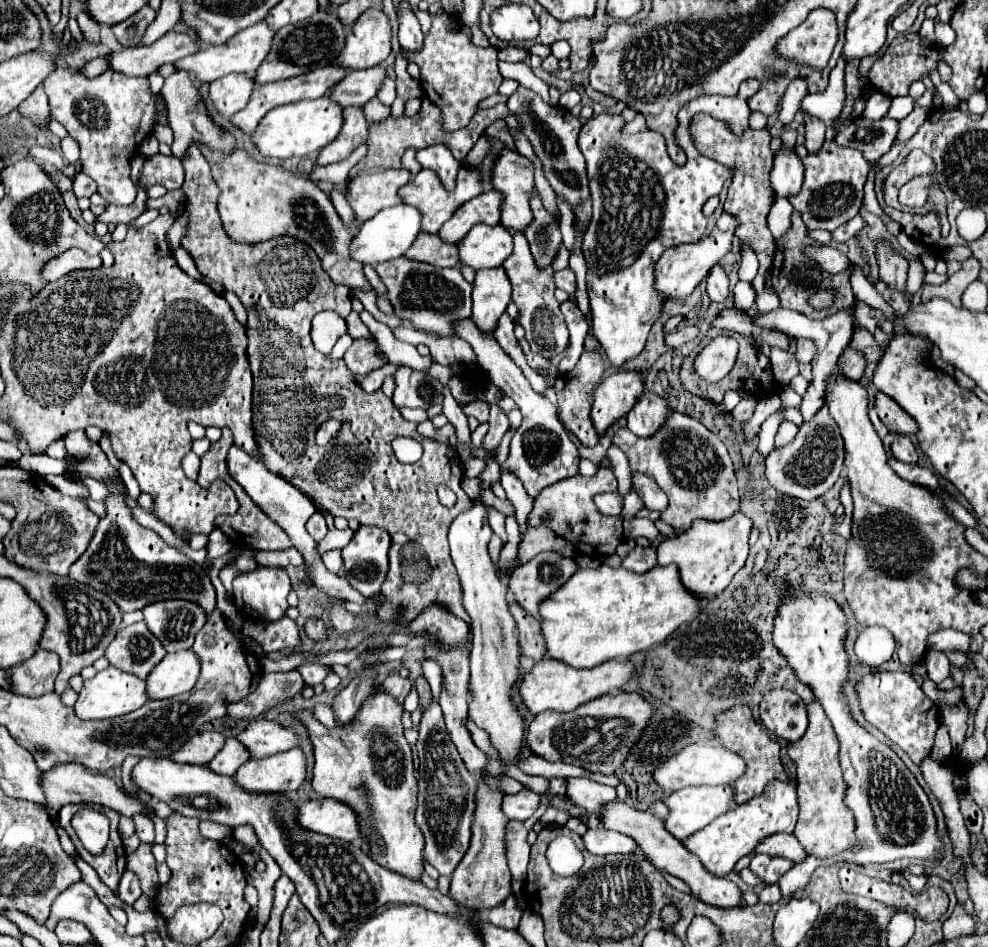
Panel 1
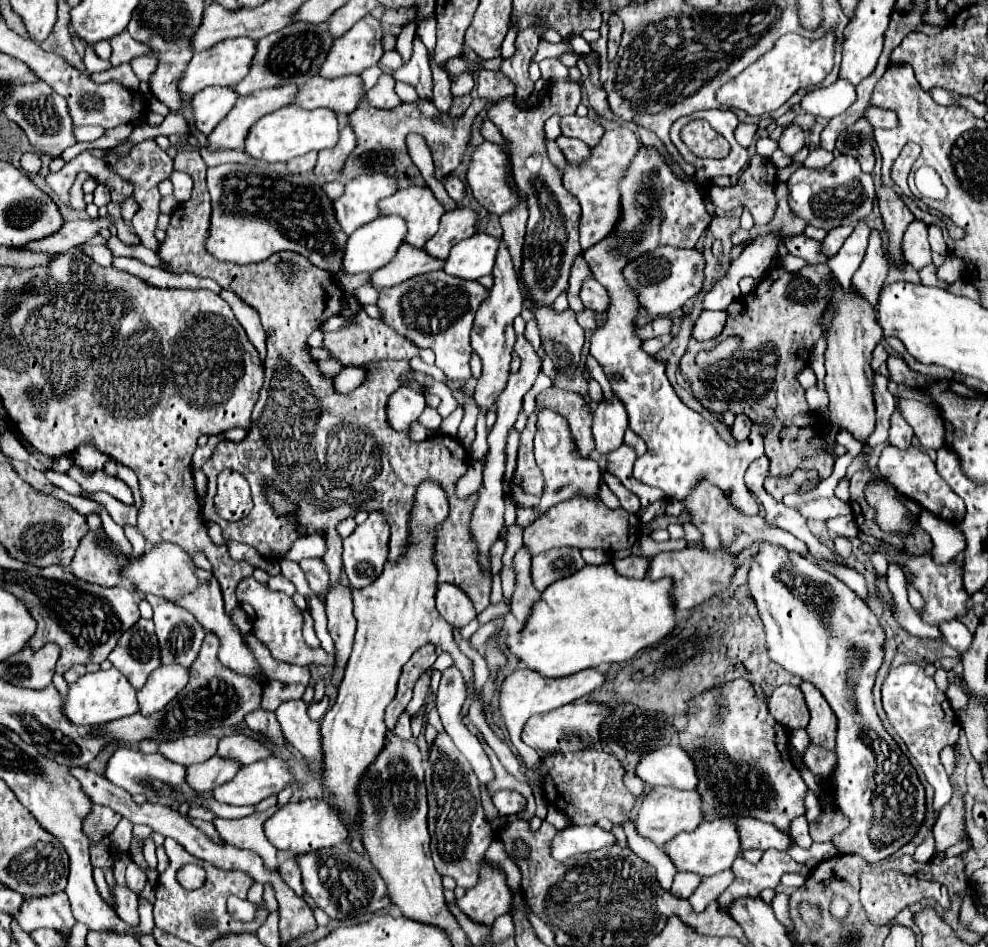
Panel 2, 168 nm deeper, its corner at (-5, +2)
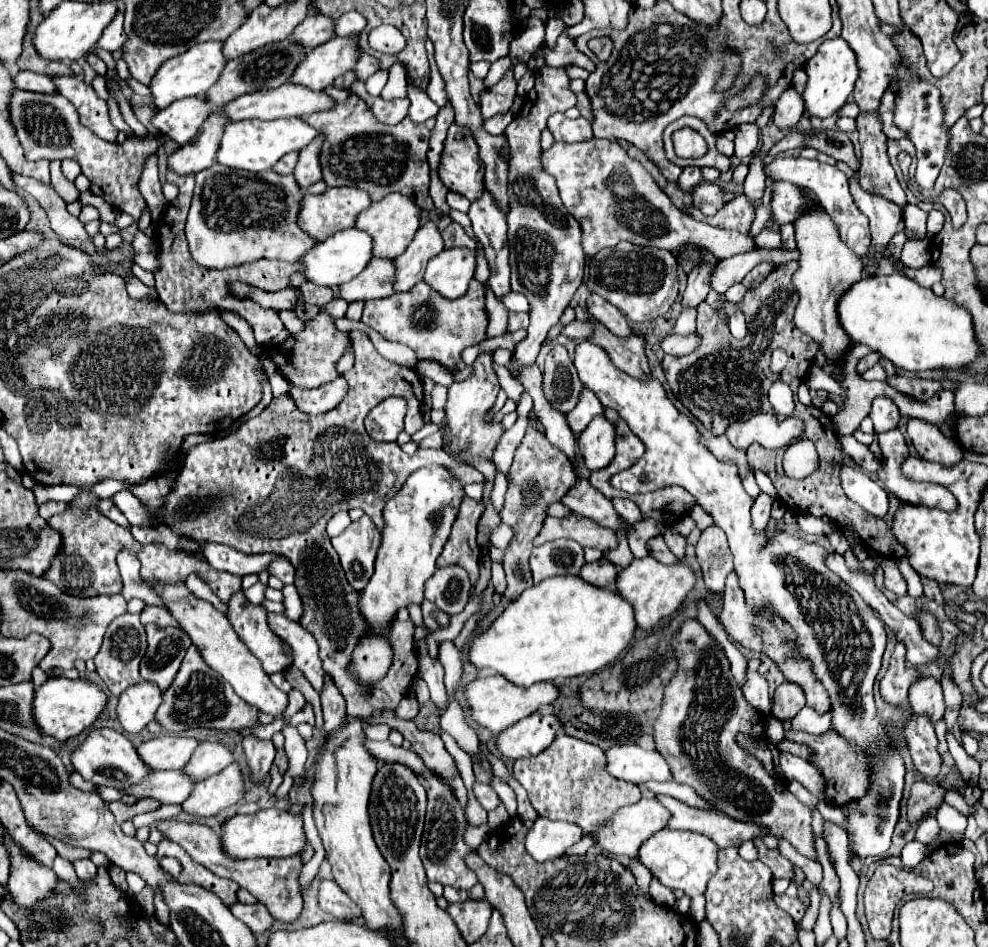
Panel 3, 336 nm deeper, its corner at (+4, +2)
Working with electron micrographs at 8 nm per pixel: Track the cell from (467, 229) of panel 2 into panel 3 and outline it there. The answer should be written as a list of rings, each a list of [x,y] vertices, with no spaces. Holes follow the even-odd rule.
[[[433,221],[425,223],[409,243],[403,255],[393,259],[395,263],[395,281],[393,289],[395,293],[407,293],[411,291],[421,279],[423,279],[423,269],[427,261],[443,251],[443,239],[441,231]]]

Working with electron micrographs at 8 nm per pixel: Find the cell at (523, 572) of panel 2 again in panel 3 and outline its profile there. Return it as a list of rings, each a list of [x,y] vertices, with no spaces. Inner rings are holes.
[[[527,429],[521,445],[515,451],[515,459],[509,471],[509,489],[505,495],[505,505],[501,509],[501,519],[505,525],[513,529],[513,539],[505,551],[503,569],[507,573],[507,599],[515,599],[523,589],[533,585],[531,569],[529,569],[529,555],[533,549],[533,539],[539,535],[543,521],[547,517],[547,507],[551,503],[557,503],[565,497],[565,493],[575,485],[577,477],[571,469],[569,459],[553,447],[541,433],[535,433],[535,429]]]

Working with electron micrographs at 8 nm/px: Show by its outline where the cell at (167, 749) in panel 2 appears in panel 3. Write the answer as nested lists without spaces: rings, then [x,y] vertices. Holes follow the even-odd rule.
[[[159,735],[137,745],[139,759],[153,771],[183,769],[191,753],[199,745],[197,739],[179,735]]]

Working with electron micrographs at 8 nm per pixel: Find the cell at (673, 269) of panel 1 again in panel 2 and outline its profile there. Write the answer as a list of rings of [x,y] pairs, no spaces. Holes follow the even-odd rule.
[[[660,247],[628,263],[628,267],[624,269],[624,277],[628,285],[632,285],[640,293],[640,303],[648,313],[668,317],[676,309],[680,309],[688,299],[692,299],[702,291],[704,267],[706,267],[704,255],[696,249]]]

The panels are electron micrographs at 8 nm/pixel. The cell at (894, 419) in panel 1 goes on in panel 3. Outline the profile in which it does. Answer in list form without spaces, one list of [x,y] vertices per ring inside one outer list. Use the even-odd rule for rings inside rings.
[[[909,419],[907,433],[911,437],[915,451],[925,461],[935,461],[943,467],[953,467],[963,459],[963,449],[955,441],[947,439],[939,427],[927,421]]]

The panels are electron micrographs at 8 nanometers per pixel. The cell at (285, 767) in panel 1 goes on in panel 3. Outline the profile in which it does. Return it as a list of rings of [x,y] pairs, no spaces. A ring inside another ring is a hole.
[[[231,763],[221,773],[199,781],[181,807],[185,813],[197,819],[207,819],[239,803],[241,799],[243,799],[243,781],[239,765]]]

